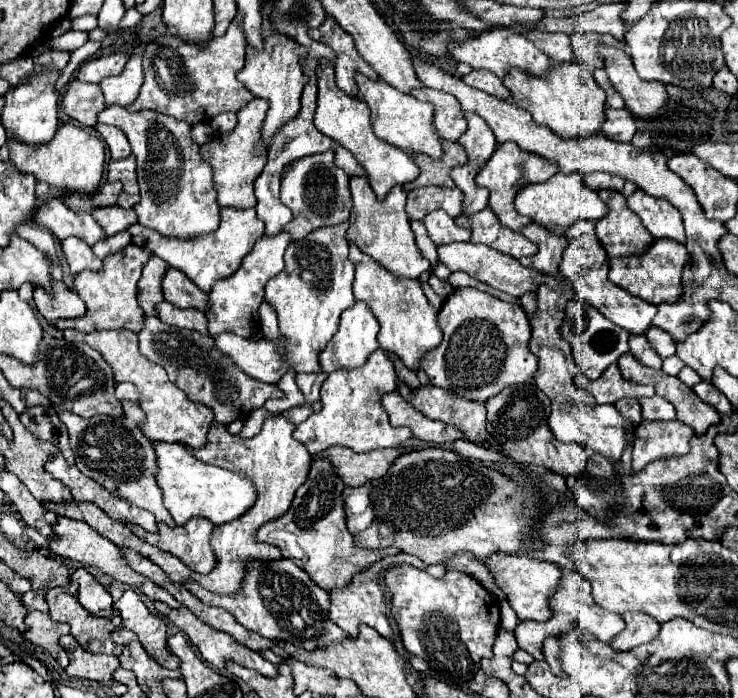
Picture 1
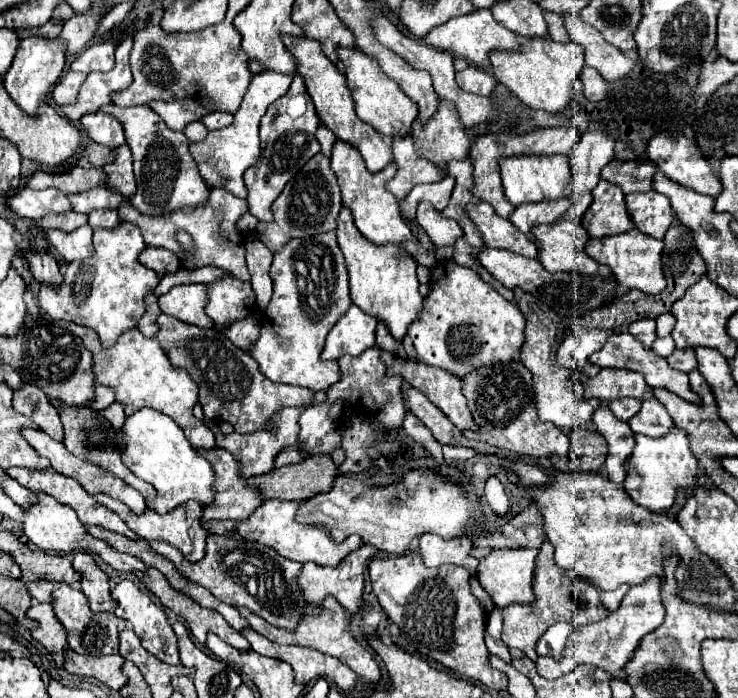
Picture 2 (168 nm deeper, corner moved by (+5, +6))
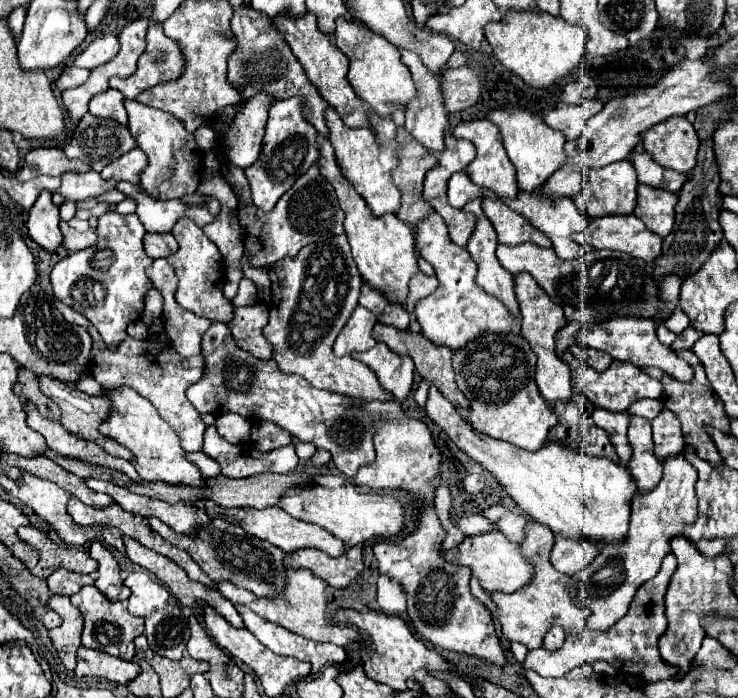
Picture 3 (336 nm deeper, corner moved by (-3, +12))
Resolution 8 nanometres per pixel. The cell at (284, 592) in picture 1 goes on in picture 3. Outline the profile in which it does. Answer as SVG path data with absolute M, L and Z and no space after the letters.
M148 518L148 522L152 530L158 532L164 540L168 540L172 546L186 550L214 582L228 580L240 588L254 592L260 598L276 598L276 594L284 592L286 588L286 566L284 566L286 552L260 538L248 536L240 526L216 518L196 536L186 536L186 534L176 534L170 526L160 522L158 518Z

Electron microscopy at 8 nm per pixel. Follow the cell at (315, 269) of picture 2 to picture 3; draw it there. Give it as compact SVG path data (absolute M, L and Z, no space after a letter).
M346 234L332 236L326 242L304 246L294 258L280 262L280 272L272 282L270 322L264 328L264 338L272 344L272 358L284 374L300 374L316 388L332 390L358 400L390 400L392 396L380 388L376 374L352 356L336 358L332 344L354 308L362 278L350 254Z

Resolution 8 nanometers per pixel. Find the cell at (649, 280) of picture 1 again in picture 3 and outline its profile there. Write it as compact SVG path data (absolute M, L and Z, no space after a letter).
M604 216L604 218L594 218L590 220L588 228L574 234L574 240L581 246L590 245L598 250L614 250L614 252L624 252L630 256L636 256L644 262L654 262L660 256L662 248L662 238L650 232L636 216Z

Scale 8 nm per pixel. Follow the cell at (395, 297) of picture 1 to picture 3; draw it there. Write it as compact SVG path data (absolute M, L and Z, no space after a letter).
M320 136L318 138L318 148L320 148L320 158L318 158L320 172L324 174L324 178L328 182L334 184L340 208L346 214L344 228L346 228L346 236L348 236L348 242L350 242L350 248L352 248L352 256L354 256L356 264L358 264L358 270L362 274L362 280L370 288L378 290L388 302L406 306L406 298L408 298L408 290L410 290L408 284L410 284L412 276L416 276L420 272L418 256L416 256L414 230L410 226L406 226L402 220L398 220L398 216L372 218L372 212L370 212L368 204L364 204L360 194L342 176L336 160L334 160L334 150L330 146L330 140Z

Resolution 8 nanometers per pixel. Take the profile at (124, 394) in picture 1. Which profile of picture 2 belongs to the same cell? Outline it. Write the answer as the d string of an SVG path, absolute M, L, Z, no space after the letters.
M98 386L98 392L94 394L94 398L92 398L92 402L88 406L94 408L94 410L98 410L98 408L110 406L112 402L114 402L114 394L106 386Z

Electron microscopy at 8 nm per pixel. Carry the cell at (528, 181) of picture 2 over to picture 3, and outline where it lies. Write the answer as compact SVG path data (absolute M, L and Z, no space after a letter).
M510 108L510 110L492 110L488 114L488 120L494 122L500 128L500 138L502 144L508 152L510 162L516 168L516 180L518 188L522 192L536 192L538 188L544 186L548 176L552 176L556 170L560 170L566 164L566 154L564 154L564 144L566 138L558 132L548 128L542 118L534 116L532 112L520 110L520 108Z

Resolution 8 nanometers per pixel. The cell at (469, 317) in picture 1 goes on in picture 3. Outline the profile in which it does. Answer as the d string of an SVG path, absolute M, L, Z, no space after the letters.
M434 212L416 226L416 248L422 258L426 258L438 278L438 288L430 296L416 302L414 314L422 326L422 334L436 346L446 346L452 352L468 346L468 342L492 332L492 334L510 334L514 326L512 312L494 296L484 292L476 284L476 262L466 248L452 244L444 220Z

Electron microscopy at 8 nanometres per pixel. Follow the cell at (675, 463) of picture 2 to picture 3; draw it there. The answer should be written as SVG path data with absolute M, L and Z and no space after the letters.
M684 452L670 456L664 464L664 476L650 492L638 492L632 498L632 518L626 544L622 548L604 548L586 568L572 576L568 592L578 606L590 610L588 626L596 630L608 630L626 612L634 592L656 576L666 554L670 554L670 540L684 532L688 524L696 522L696 468L688 464Z

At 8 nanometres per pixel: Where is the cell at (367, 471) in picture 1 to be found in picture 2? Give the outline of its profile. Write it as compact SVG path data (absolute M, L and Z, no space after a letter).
M316 454L316 456L304 458L300 464L282 466L282 468L270 470L268 474L252 476L252 480L248 484L252 488L260 490L260 494L262 494L264 500L278 498L278 500L296 500L296 502L302 502L302 500L308 500L308 498L312 498L316 494L328 492L332 488L332 482L334 482L336 476L338 476L338 466L332 462L332 458L328 454Z

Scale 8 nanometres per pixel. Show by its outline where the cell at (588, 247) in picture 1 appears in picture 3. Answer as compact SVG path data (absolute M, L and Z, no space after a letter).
M520 192L518 198L514 198L514 200L504 200L504 202L506 202L512 210L520 212L532 226L536 226L540 232L544 232L544 234L552 240L556 256L560 256L560 258L566 260L566 254L578 254L580 244L576 244L574 234L576 234L576 232L582 232L582 230L588 226L588 218L580 214L580 210L576 208L574 200L570 200L570 198L550 200L550 198L542 198L540 192L532 192L532 194Z

